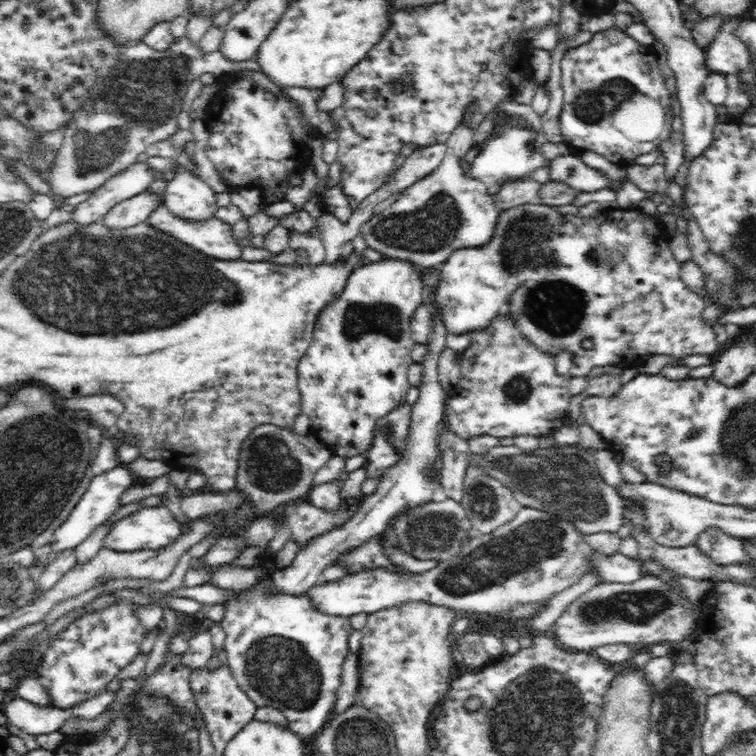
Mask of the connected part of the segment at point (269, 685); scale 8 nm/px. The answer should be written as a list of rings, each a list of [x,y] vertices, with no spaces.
[[[271,576],[261,581],[249,591],[230,592],[230,598],[224,602],[224,618],[221,620],[221,626],[226,634],[225,650],[227,654],[227,664],[231,670],[234,680],[236,680],[238,688],[248,695],[248,698],[255,704],[257,708],[272,707],[284,712],[284,717],[288,720],[289,729],[302,737],[312,736],[312,734],[320,733],[326,726],[328,720],[334,716],[335,692],[341,683],[342,669],[344,661],[348,655],[348,636],[350,636],[353,628],[350,626],[349,617],[346,616],[328,616],[322,614],[317,608],[314,608],[311,598],[305,594],[285,594],[285,592],[273,592],[269,588],[269,582],[272,582]]]

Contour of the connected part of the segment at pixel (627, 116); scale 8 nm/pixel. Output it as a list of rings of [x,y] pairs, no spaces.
[[[612,27],[590,35],[587,43],[564,50],[561,71],[564,100],[558,123],[565,143],[574,152],[590,150],[616,165],[624,166],[638,156],[652,152],[661,141],[670,138],[673,131],[671,96],[658,67],[658,56],[651,47],[639,44],[630,35]]]

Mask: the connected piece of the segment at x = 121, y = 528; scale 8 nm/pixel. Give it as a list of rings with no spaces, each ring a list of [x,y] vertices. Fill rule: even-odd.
[[[166,506],[142,508],[116,522],[102,546],[118,552],[160,550],[182,536],[184,527]]]

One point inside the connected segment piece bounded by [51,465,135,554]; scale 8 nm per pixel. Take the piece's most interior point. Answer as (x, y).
(102, 498)

